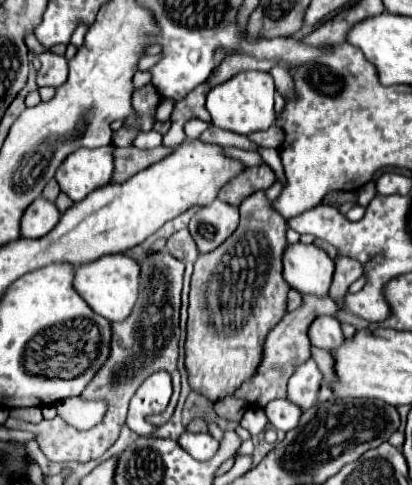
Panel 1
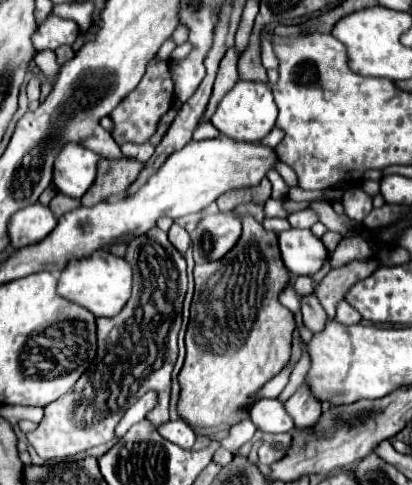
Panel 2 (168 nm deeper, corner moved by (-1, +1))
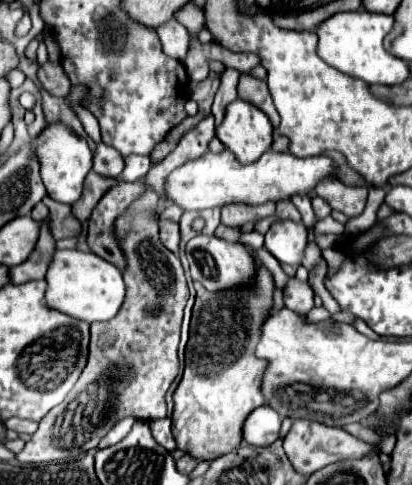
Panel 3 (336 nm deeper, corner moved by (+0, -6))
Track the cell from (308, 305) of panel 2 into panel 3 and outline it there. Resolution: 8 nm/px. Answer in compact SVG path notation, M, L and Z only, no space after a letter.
M289 278L289 282L283 288L283 300L289 310L307 314L313 308L313 290L311 290L309 282Z

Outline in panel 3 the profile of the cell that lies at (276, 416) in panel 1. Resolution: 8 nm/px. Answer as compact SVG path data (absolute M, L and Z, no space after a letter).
M261 406L255 408L253 414L245 418L243 440L251 446L269 446L279 438L279 428L281 428L279 414L269 406Z

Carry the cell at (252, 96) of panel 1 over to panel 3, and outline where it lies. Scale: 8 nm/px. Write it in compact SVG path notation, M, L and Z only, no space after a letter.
M233 100L217 128L217 138L231 150L241 164L257 162L271 148L273 126L265 112L245 100Z

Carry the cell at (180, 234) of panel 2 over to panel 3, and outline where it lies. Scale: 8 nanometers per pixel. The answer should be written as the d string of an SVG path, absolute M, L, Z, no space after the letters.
M161 220L161 228L159 228L159 236L161 236L161 242L177 254L179 250L179 224L177 222L171 222L171 220Z

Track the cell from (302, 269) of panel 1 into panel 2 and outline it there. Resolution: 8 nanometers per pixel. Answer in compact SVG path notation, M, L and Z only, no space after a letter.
M288 229L278 233L282 261L292 275L314 277L328 257L324 243L308 229Z

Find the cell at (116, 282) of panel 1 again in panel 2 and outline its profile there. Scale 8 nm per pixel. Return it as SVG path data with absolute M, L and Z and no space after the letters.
M100 249L100 251L92 253L86 259L78 259L78 261L72 259L66 265L66 269L62 271L56 291L62 297L86 307L96 317L114 317L114 315L118 315L122 311L122 307L130 299L132 269L130 269L130 263L126 259L110 255L108 251Z

